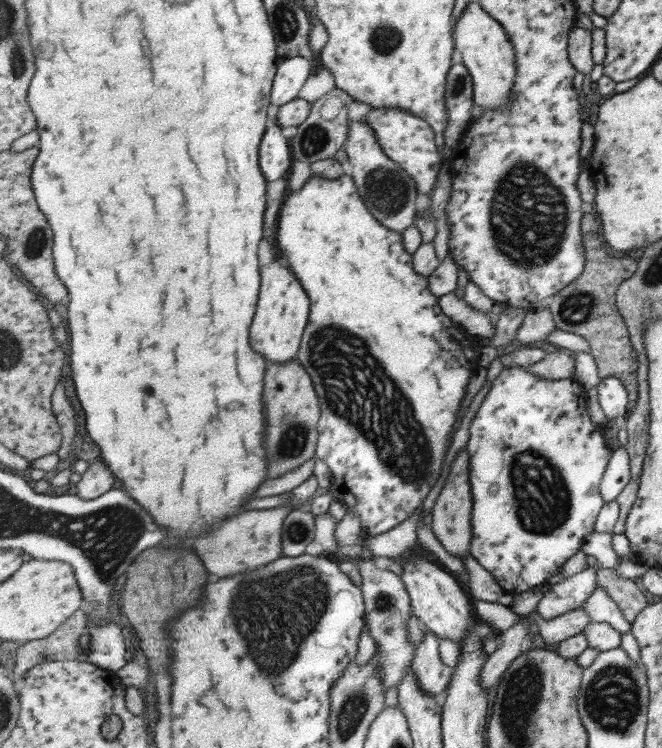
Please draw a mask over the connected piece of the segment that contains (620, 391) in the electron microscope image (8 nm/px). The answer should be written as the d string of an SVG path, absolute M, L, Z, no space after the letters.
M602 379L598 387L599 403L609 421L623 421L629 415L630 400L627 388L621 379Z

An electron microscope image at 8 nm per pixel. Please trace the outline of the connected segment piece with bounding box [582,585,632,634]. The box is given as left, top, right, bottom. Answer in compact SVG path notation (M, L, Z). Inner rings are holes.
M598 585L596 592L582 609L590 614L593 623L607 622L623 634L632 631L632 623L621 613L612 596L607 595L605 586Z

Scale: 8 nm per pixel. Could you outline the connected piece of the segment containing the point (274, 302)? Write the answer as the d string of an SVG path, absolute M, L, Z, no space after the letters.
M277 257L275 261L262 268L261 300L251 330L253 349L265 354L268 362L285 363L296 358L300 352L303 334L311 313L311 298L299 277L291 272L285 258Z

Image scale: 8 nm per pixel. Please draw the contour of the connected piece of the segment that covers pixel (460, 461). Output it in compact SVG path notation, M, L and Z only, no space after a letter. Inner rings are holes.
M463 448L452 461L445 485L431 510L431 515L433 516L431 525L437 538L453 556L461 559L471 555L473 542L473 506L475 506L475 501L473 501L470 476L471 465L469 462L469 451L467 448Z

